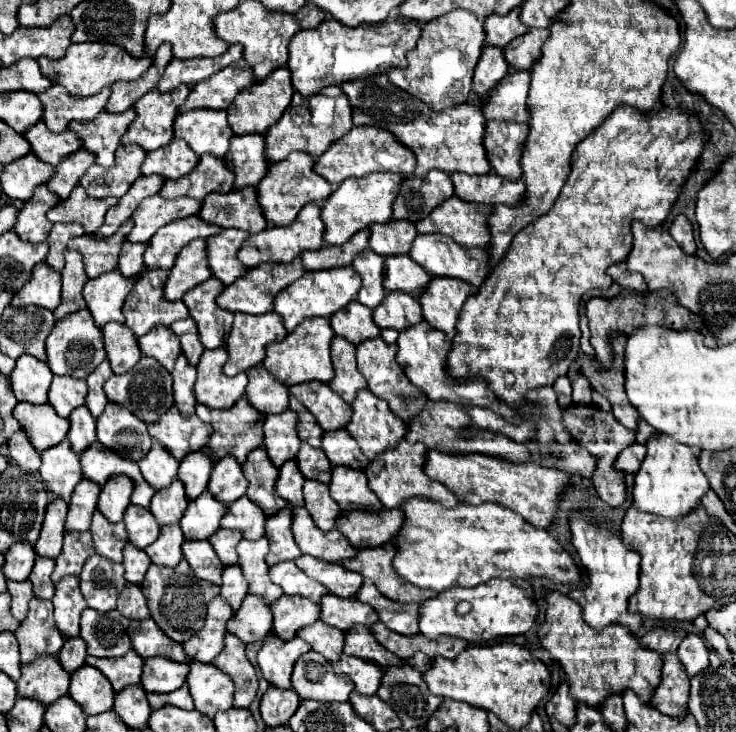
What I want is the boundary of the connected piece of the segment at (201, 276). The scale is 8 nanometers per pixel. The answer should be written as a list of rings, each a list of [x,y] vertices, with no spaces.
[[[196,238],[188,246],[182,248],[180,256],[176,258],[174,268],[170,270],[170,278],[164,286],[164,296],[168,300],[182,300],[182,296],[198,286],[200,282],[212,276],[208,266],[208,240]]]

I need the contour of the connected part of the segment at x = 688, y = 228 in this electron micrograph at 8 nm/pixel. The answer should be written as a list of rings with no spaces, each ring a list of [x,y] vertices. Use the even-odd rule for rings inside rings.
[[[678,216],[670,228],[670,236],[678,242],[678,246],[686,252],[686,254],[696,254],[696,242],[694,242],[694,234],[692,234],[692,224],[688,222],[686,216]]]

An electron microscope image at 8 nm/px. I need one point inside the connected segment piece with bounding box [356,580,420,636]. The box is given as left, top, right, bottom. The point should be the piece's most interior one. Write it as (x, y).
(403, 618)

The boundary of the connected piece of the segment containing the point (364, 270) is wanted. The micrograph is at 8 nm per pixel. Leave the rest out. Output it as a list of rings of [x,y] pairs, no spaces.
[[[366,248],[364,252],[360,252],[360,256],[356,256],[352,266],[362,276],[362,290],[358,292],[358,302],[368,308],[376,308],[386,296],[386,290],[382,286],[384,256],[372,252],[372,248]]]

